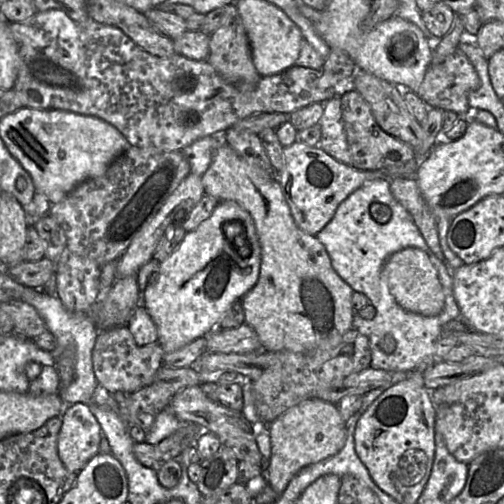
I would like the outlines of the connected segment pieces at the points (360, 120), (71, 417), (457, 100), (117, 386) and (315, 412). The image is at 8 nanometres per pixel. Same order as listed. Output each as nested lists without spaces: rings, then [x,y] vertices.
[[[356,90],[345,92],[341,96],[341,115],[351,155],[351,166],[359,170],[384,169],[392,175],[403,178],[414,178],[418,166],[414,158],[413,148],[384,132],[377,124],[367,101]]]
[[[86,403],[67,406],[61,417],[58,455],[68,471],[78,473],[99,453],[101,426]]]
[[[458,47],[441,63],[430,63],[417,95],[427,107],[450,110],[460,117],[469,110],[468,96],[480,85],[479,76],[464,52]]]
[[[122,325],[99,332],[92,350],[92,365],[99,385],[110,394],[133,393],[152,383],[156,371],[163,365],[163,357],[163,349],[157,341],[139,346],[128,326]]]
[[[319,398],[306,399],[289,408],[268,427],[271,457],[266,479],[278,495],[300,470],[340,452],[347,439],[347,422],[342,419],[338,404]]]

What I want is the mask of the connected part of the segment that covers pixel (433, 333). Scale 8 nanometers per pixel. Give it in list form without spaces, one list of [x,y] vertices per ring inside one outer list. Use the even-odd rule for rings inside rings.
[[[376,179],[364,183],[339,205],[331,221],[316,238],[326,248],[338,275],[354,292],[365,294],[376,308],[373,320],[363,319],[358,312],[353,318],[353,329],[369,339],[372,367],[391,372],[413,372],[424,358],[436,357],[437,340],[449,320],[441,323],[437,317],[426,317],[403,309],[382,275],[384,264],[392,254],[409,247],[431,250],[411,215],[392,195],[390,182]],[[386,335],[391,335],[396,342],[392,353],[385,353],[380,347]]]

